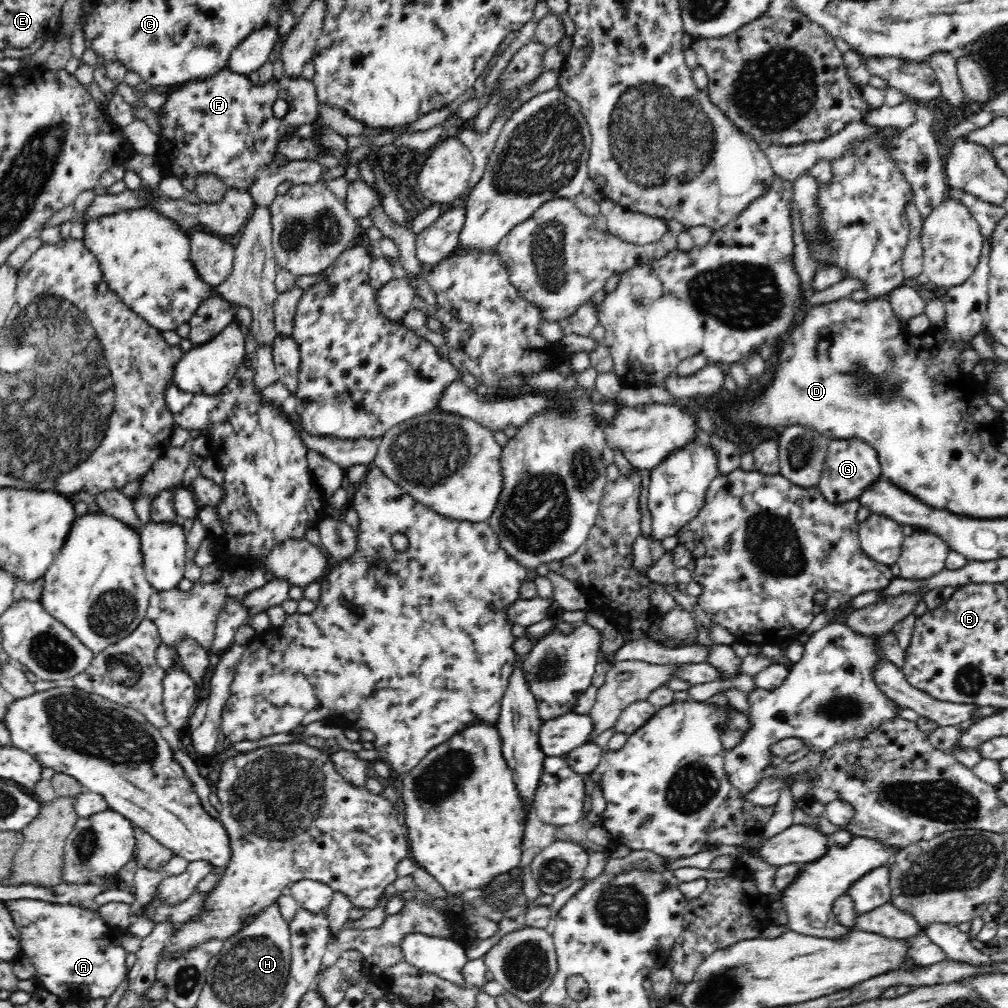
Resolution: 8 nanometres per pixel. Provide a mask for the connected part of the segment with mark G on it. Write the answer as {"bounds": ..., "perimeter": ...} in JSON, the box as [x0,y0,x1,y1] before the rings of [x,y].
{"bounds":[817,438,882,505],"perimeter":[[[858,438],[832,439],[829,442],[822,474],[817,484],[818,490],[829,503],[838,505],[856,499],[868,490],[882,474],[878,453],[872,445]]]}

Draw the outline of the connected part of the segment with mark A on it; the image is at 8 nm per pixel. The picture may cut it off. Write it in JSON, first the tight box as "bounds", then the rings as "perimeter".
{"bounds":[5,899,129,1005],"perimeter":[[[34,899],[8,901],[5,905],[20,931],[21,950],[34,965],[37,986],[58,996],[62,1005],[108,998],[124,982],[129,973],[127,953],[121,944],[124,930],[107,926],[99,910]]]}

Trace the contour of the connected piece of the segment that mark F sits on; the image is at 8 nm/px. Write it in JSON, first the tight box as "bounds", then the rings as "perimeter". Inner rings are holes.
{"bounds":[156,67,320,189],"perimeter":[[[226,67],[202,81],[181,83],[168,93],[168,102],[158,113],[161,141],[156,157],[164,175],[174,174],[180,178],[184,174],[194,177],[202,172],[211,172],[227,186],[248,189],[250,182],[254,182],[258,168],[262,164],[270,164],[272,156],[278,154],[276,151],[278,140],[282,136],[292,136],[296,132],[294,128],[300,124],[318,125],[319,113],[320,103],[311,80],[304,77],[290,79],[284,76],[278,82],[272,80],[265,85],[254,85],[247,75],[232,72]],[[280,99],[288,103],[287,113],[282,118],[276,117],[272,111],[274,103]]]}

